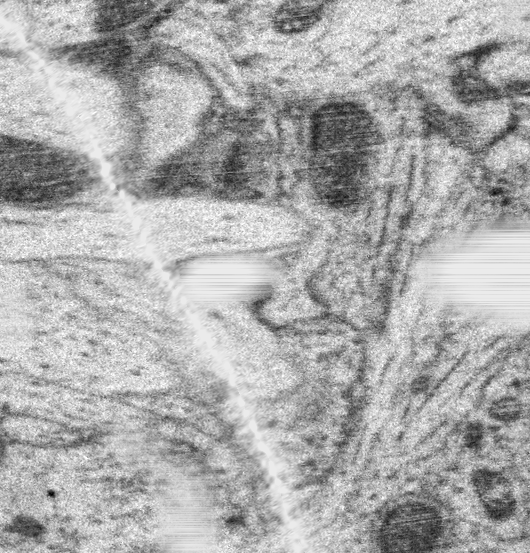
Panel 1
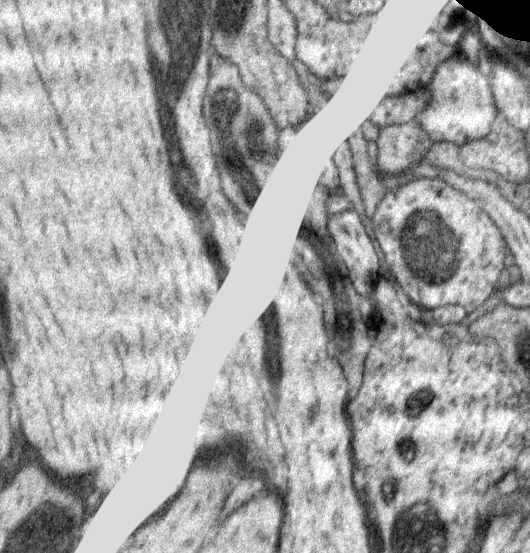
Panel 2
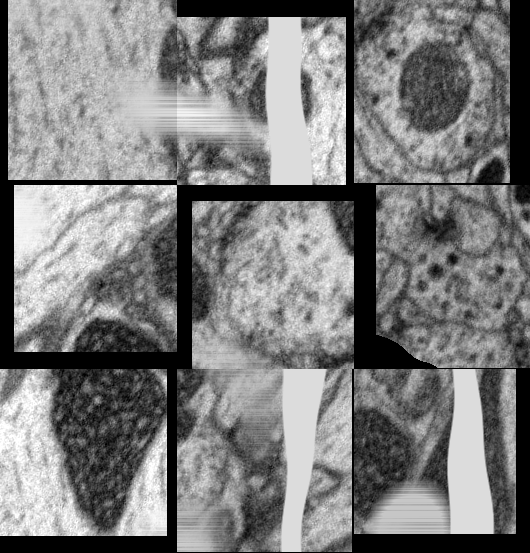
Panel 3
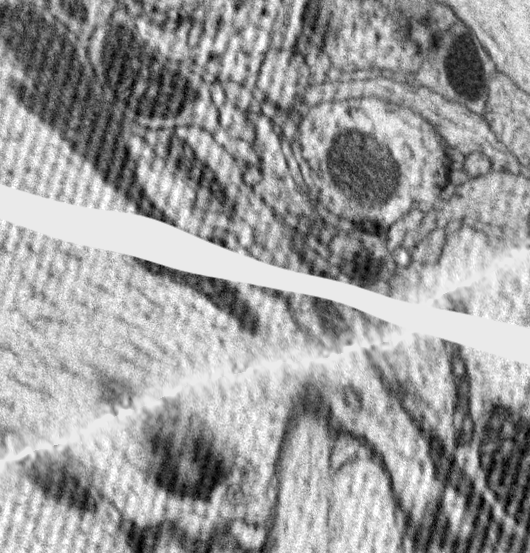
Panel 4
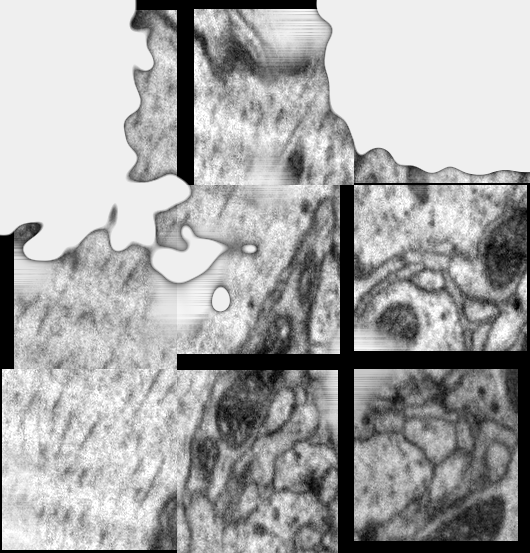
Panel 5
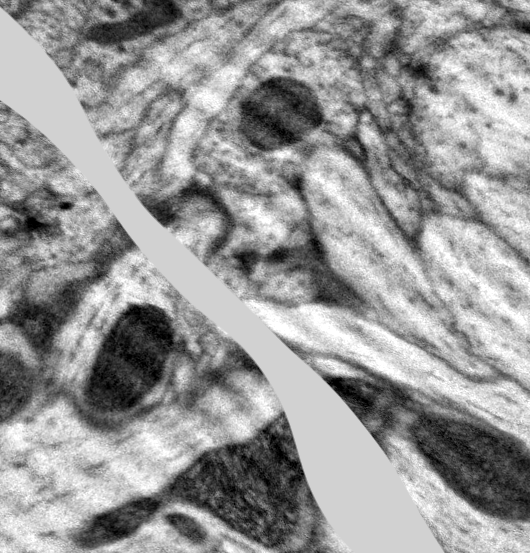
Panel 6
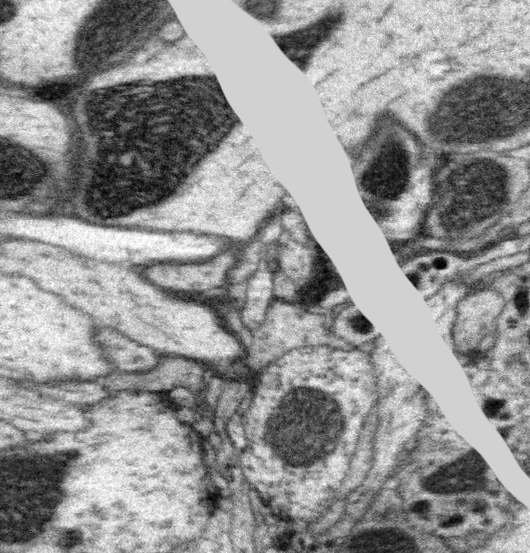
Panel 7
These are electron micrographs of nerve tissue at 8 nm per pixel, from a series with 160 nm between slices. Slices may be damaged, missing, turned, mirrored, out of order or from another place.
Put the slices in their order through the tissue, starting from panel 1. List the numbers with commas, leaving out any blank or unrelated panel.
1, 6, 7, 3, 4, 2, 5

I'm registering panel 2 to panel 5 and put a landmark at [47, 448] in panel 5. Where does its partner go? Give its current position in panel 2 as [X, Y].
[61, 54]

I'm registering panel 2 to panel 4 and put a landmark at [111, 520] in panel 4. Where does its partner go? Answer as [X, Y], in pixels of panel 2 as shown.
[0, 387]

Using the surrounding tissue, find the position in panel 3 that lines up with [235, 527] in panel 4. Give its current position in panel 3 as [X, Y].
[145, 292]

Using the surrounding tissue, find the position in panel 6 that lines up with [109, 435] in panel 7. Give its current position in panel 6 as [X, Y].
[474, 166]

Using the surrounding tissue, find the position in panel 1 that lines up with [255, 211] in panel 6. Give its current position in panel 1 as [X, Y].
[306, 305]

